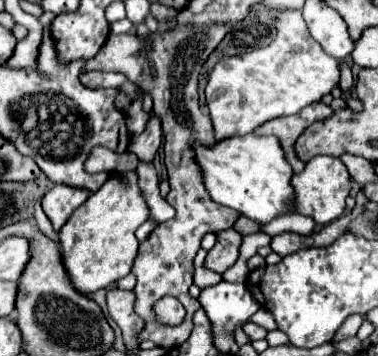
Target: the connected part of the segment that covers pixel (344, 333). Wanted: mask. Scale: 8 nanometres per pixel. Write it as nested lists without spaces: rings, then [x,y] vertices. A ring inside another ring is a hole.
[[[350,314],[350,316],[344,320],[344,324],[340,326],[340,330],[336,332],[334,340],[344,340],[344,338],[354,336],[354,334],[358,332],[360,324],[362,324],[362,316],[360,316],[360,314]]]

